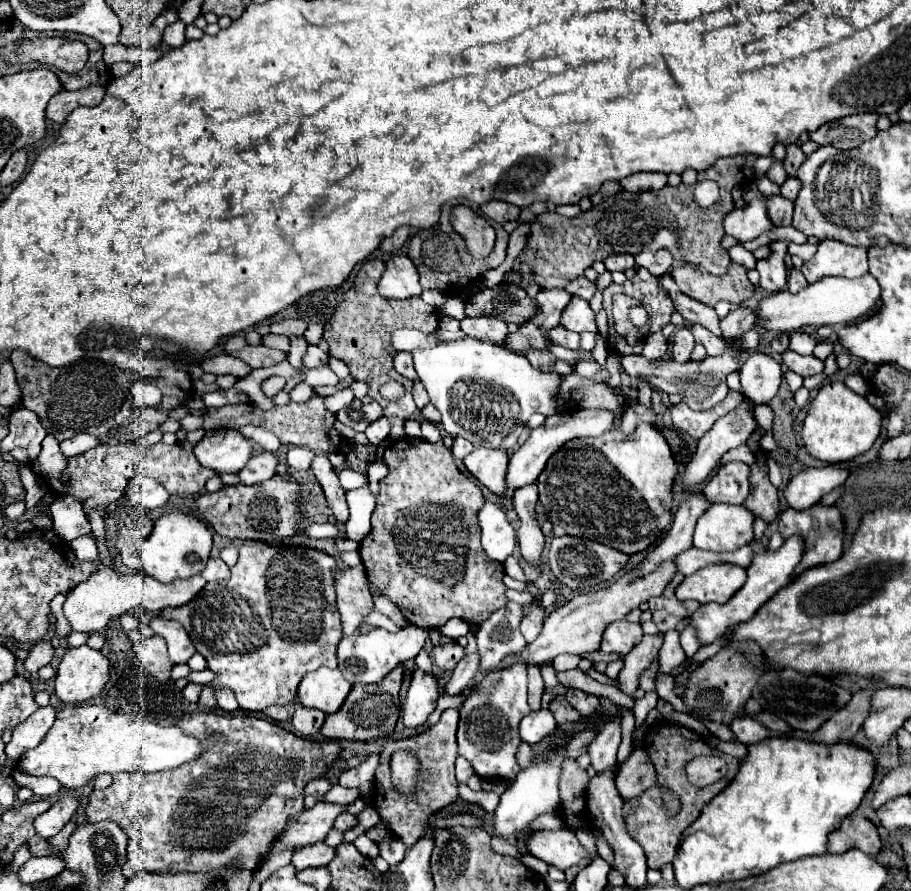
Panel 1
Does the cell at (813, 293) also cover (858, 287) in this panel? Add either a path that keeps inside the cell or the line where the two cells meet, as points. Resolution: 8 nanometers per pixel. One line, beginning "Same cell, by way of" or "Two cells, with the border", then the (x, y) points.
Same cell, by way of (835, 296)

